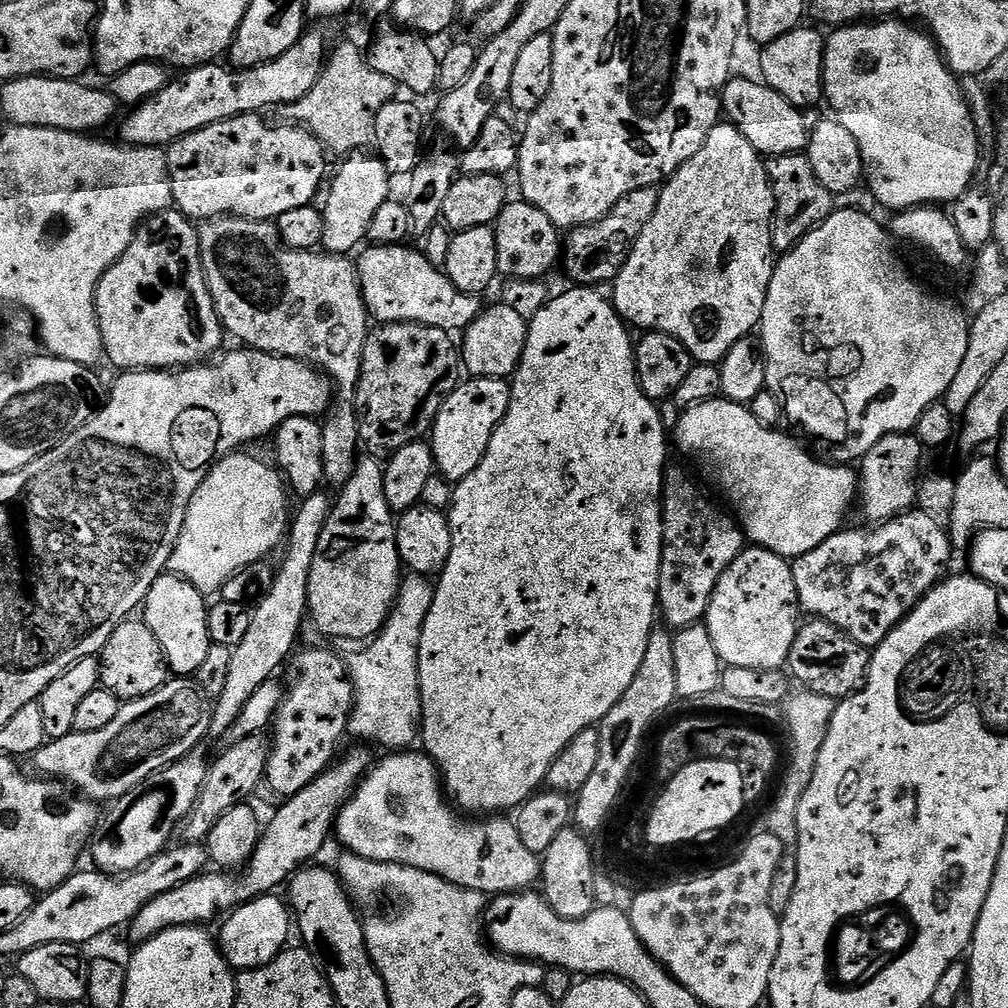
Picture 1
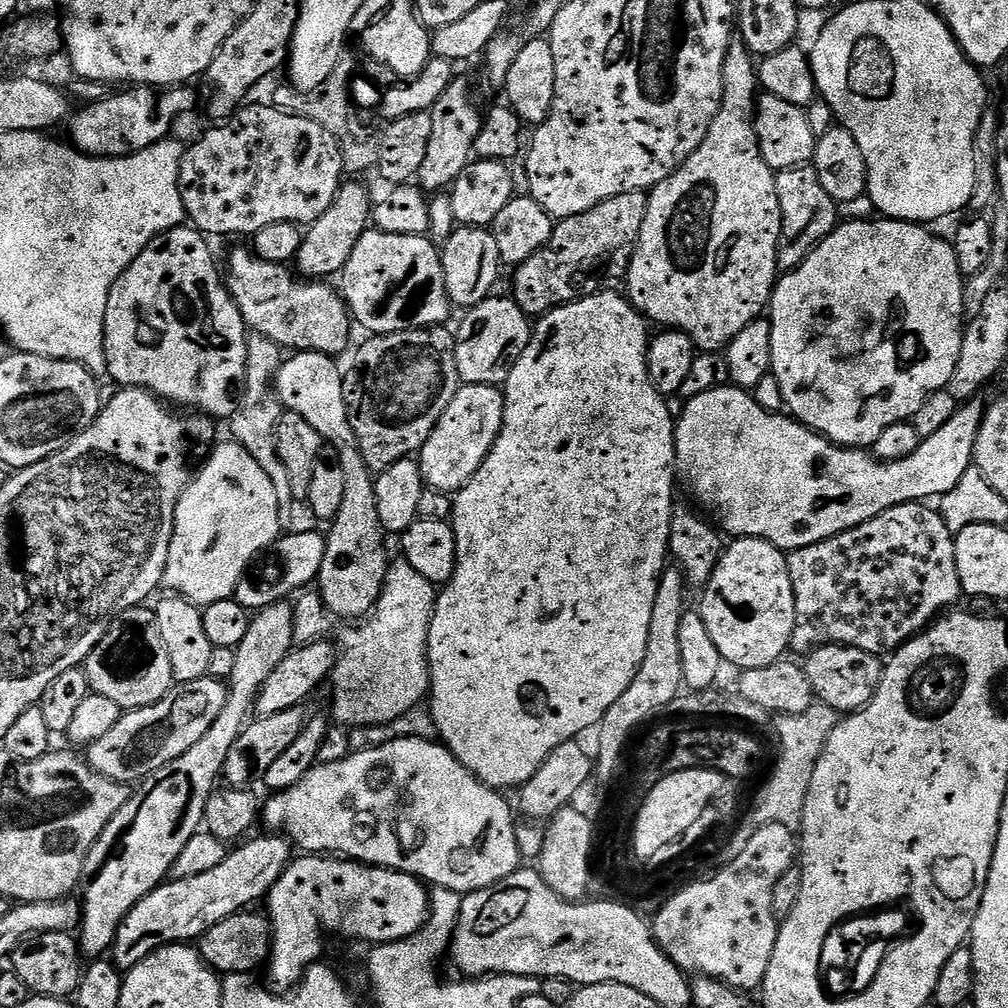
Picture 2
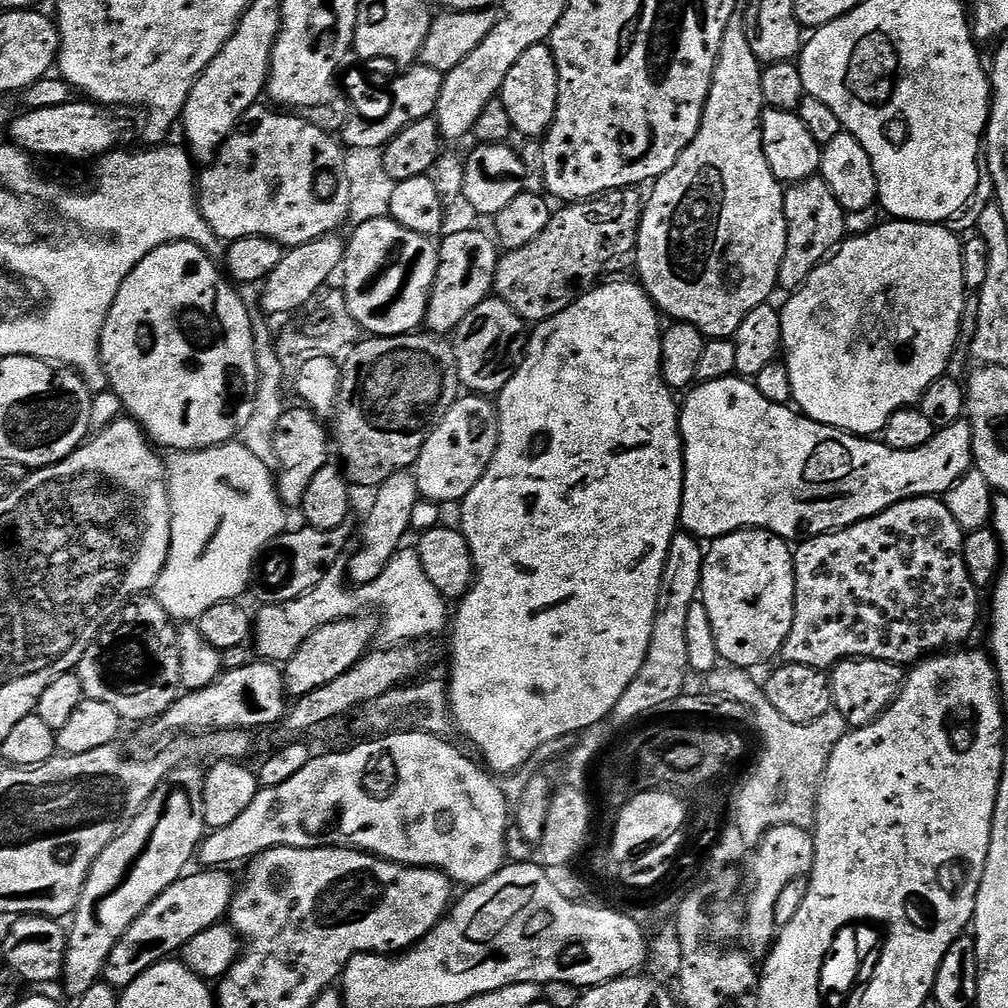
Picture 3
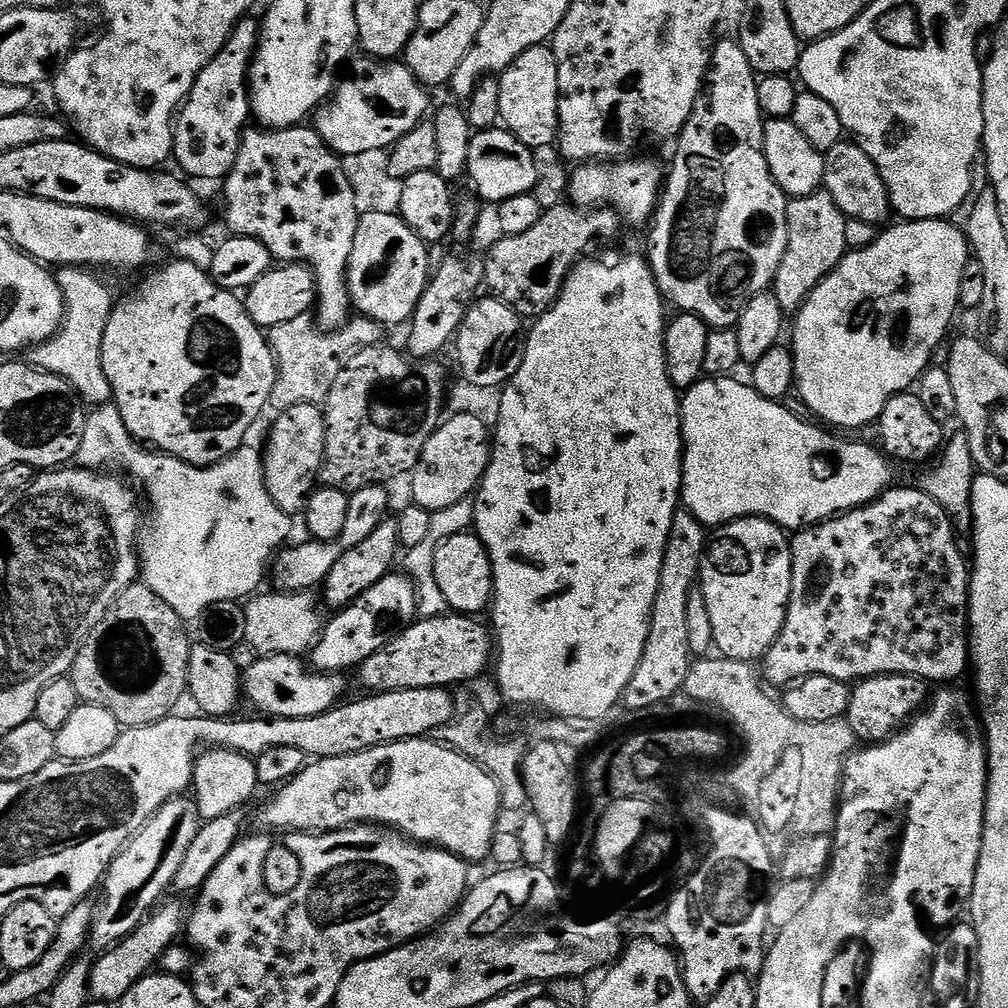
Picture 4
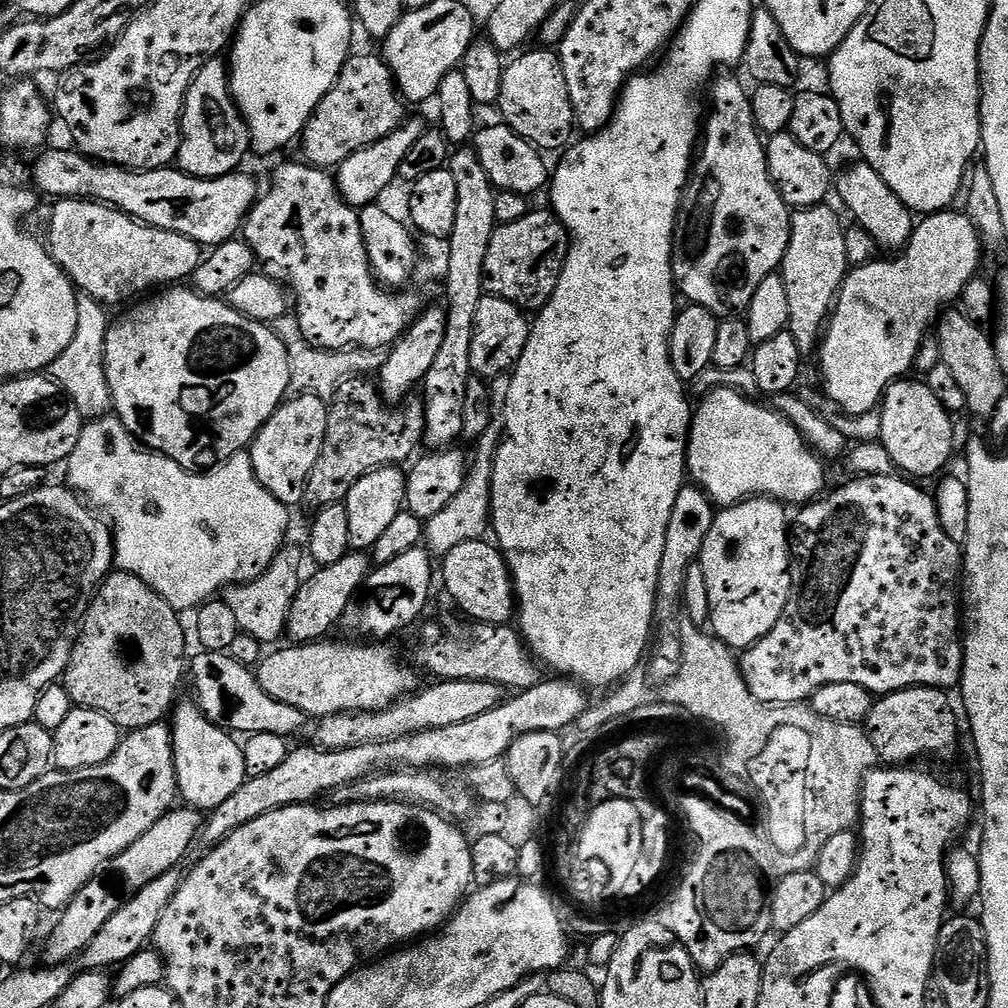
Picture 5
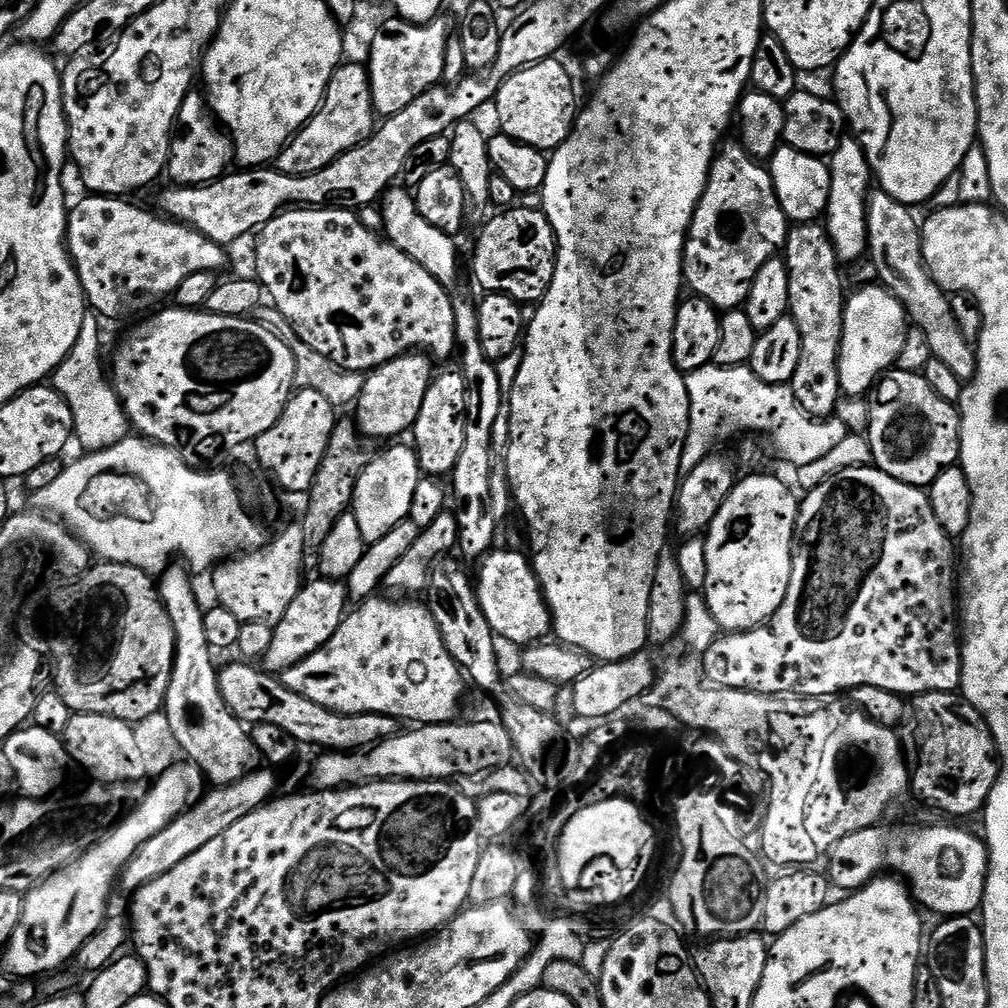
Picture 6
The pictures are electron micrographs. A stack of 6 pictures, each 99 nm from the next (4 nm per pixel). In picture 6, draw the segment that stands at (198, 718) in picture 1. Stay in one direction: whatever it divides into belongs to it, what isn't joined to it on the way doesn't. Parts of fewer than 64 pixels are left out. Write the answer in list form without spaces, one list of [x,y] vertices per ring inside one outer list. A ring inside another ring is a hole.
[[[412,598],[380,599],[365,600],[359,606],[353,607],[338,626],[334,638],[326,642],[326,646],[284,671],[284,684],[294,690],[294,694],[302,694],[302,698],[310,698],[310,702],[318,702],[318,706],[324,706],[331,712],[373,712],[393,716],[401,722],[412,720],[408,722],[416,726],[455,721],[460,699],[464,696],[466,680],[454,658],[450,658],[444,648],[442,634],[430,614],[427,603],[417,602]]]

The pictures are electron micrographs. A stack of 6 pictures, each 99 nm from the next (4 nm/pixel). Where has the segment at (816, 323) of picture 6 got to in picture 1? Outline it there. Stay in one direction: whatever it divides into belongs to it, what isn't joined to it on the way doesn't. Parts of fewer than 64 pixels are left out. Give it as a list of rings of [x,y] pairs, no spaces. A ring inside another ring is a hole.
[[[795,152],[771,157],[767,161],[768,181],[772,184],[772,193],[776,211],[772,213],[772,247],[777,253],[789,252],[797,242],[806,238],[832,211],[833,195],[814,174],[807,155]]]

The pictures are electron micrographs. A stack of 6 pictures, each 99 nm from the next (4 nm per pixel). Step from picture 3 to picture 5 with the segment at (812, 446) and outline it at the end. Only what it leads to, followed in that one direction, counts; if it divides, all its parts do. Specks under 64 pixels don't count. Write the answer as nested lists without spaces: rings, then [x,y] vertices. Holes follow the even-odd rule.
[[[719,387],[714,388],[703,398],[704,401],[699,405],[695,405],[692,413],[692,427],[688,430],[688,467],[687,475],[690,477],[691,483],[695,487],[704,489],[713,505],[731,506],[733,504],[741,504],[743,500],[751,500],[757,496],[767,496],[773,500],[779,500],[785,506],[803,506],[819,497],[825,491],[824,488],[824,465],[825,461],[821,459],[818,453],[807,443],[804,436],[791,424],[791,422],[783,414],[778,412],[775,407],[763,408],[760,404],[755,404],[755,399],[749,398],[740,391],[733,388]]]

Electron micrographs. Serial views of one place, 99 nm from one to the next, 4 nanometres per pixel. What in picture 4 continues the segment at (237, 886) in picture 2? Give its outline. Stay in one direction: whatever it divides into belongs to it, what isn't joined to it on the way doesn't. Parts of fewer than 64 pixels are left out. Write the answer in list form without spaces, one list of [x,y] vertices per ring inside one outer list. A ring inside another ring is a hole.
[[[167,904],[153,911],[143,924],[134,929],[131,936],[95,957],[88,983],[92,1000],[120,1001],[142,977],[149,975],[159,965],[165,950],[181,939],[186,928],[186,908],[180,904]]]

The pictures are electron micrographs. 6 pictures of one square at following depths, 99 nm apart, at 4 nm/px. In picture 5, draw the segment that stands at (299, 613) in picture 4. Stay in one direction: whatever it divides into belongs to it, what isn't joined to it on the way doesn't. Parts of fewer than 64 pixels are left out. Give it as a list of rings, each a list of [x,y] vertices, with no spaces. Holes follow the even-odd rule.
[[[291,544],[285,545],[273,560],[271,567],[258,579],[246,584],[229,585],[223,591],[222,599],[237,615],[241,631],[250,633],[263,644],[270,644],[280,636],[283,637],[288,624],[288,611],[292,608],[302,583],[301,576],[299,577],[288,568],[296,567],[301,558],[304,558],[301,547],[299,549]]]

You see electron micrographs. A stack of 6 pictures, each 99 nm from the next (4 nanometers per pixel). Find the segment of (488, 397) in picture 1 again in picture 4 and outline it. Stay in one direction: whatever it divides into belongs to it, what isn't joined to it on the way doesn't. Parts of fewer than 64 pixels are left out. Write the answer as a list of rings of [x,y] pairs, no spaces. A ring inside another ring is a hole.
[[[460,412],[449,420],[447,417],[426,442],[419,462],[412,467],[411,503],[433,513],[469,499],[479,489],[489,459],[490,428],[484,425],[483,418],[472,412]]]

